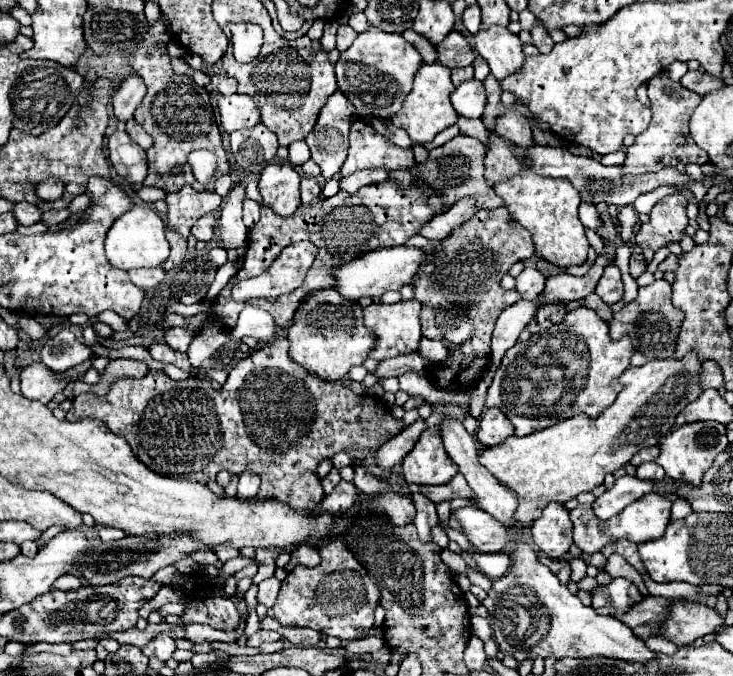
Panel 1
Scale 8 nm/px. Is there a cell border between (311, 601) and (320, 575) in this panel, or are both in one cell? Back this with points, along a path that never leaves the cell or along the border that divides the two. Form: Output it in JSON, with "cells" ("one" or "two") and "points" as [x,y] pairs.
{"cells":"one","points":[[318,596]]}

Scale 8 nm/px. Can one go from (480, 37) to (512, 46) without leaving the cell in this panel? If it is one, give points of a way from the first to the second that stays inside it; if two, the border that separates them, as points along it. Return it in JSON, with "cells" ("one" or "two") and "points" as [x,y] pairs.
{"cells":"one","points":[[497,42]]}

